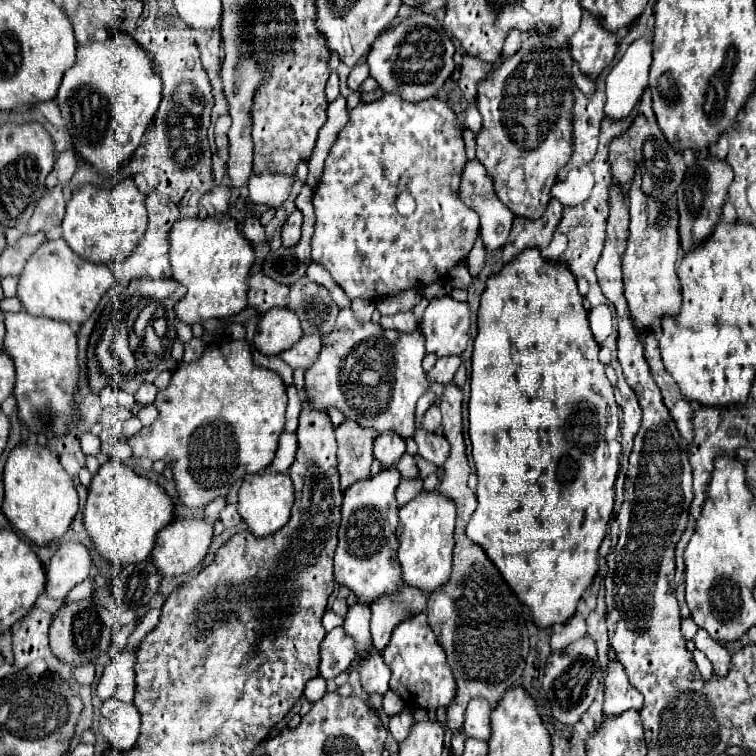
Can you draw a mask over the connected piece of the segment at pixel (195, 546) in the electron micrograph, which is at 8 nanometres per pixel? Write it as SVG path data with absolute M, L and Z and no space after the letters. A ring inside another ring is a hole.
M178 518L156 536L156 544L154 544L150 560L162 580L172 580L176 576L192 572L204 560L204 556L210 548L210 542L212 542L212 524L210 522L206 522L204 518Z

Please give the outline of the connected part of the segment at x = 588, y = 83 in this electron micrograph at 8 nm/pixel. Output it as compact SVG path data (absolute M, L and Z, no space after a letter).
M579 71L574 78L574 82L576 82L576 86L584 92L584 94L588 94L588 92L594 92L595 90L595 80L586 76L586 74Z

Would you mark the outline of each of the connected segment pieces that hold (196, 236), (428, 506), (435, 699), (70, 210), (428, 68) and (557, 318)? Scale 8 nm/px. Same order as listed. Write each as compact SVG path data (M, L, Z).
M210 216L210 218L188 218L178 220L170 230L170 266L172 266L172 280L186 288L184 298L176 304L174 312L176 318L188 326L202 324L208 318L230 318L236 316L246 308L246 278L254 264L254 248L252 244L240 234L238 222L232 216Z
M422 490L414 500L400 508L398 522L398 560L402 562L402 580L408 586L416 586L424 592L436 590L440 584L448 582L452 568L452 548L454 548L454 500L442 496L436 490Z
M424 612L410 614L394 628L390 642L382 650L382 658L392 672L390 690L398 694L406 706L438 710L452 704L452 698L456 696L456 680Z
M132 178L120 180L114 188L102 188L94 184L84 184L72 194L72 200L66 204L66 216L62 220L62 238L66 244L84 260L88 262L100 262L108 264L110 260L124 260L130 256L130 252L138 246L138 242L144 238L144 232L148 228L148 212L144 206L144 194L138 190Z
M416 14L376 38L368 52L370 76L384 92L396 92L402 100L416 104L436 96L450 78L454 72L454 52L456 48L442 24L430 14Z
M526 248L524 252L520 252L520 256L516 256L516 260L512 260L512 262L508 262L508 264L504 264L504 268L498 272L498 274L492 274L490 278L488 278L488 282L486 282L486 288L484 288L484 292L482 292L482 298L480 298L480 308L478 308L478 336L476 336L476 340L474 340L474 354L472 354L472 371L471 371L471 392L470 392L470 430L468 430L468 434L470 434L470 440L472 440L472 458L474 458L474 464L476 464L476 474L480 472L480 482L478 482L478 508L476 508L476 512L474 512L474 516L470 518L470 522L468 522L468 526L466 526L466 534L468 534L468 538L472 540L472 542L480 542L480 546L488 552L488 556L490 556L490 560L500 568L500 574L508 580L508 586L520 596L520 600L532 610L532 618L534 618L534 622L540 626L540 628L548 628L548 626L552 626L552 624L564 624L566 620L570 620L572 616L574 616L574 612L576 612L576 604L578 604L578 600L580 600L580 596L584 594L584 590L590 586L590 582L592 582L592 578L596 576L596 572L598 572L598 548L600 548L600 542L604 540L604 536L606 536L606 530L608 530L608 518L610 518L610 514L612 514L612 506L614 506L614 480L616 480L616 476L618 476L618 470L620 470L620 444L618 444L618 440L616 440L616 436L618 436L618 426L620 426L620 418L618 418L618 404L616 404L616 400L614 400L614 388L612 388L612 384L610 384L610 380L606 378L606 364L602 364L600 360L598 360L598 350L600 350L600 346L598 346L598 342L594 340L594 336L592 336L592 332L590 332L590 326L588 326L588 310L584 308L584 298L580 296L580 292L578 292L578 288L576 288L576 280L574 280L574 276L572 276L572 272L568 270L568 266L564 264L564 262L550 262L550 260L546 260L542 254L540 254L540 250L536 250L536 248Z

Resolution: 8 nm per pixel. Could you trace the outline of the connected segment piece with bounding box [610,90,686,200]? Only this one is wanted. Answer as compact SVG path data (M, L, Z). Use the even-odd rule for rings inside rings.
M644 90L642 98L640 98L640 104L638 104L636 118L626 128L626 132L616 136L610 144L610 168L612 168L612 174L614 174L616 182L626 190L626 184L634 176L636 166L638 166L638 170L642 174L644 192L656 196L658 200L664 200L664 198L670 198L676 192L676 188L680 186L680 180L684 178L684 172L686 172L686 164L682 160L682 154L676 152L668 144L666 136L660 132L660 126L654 118L650 102L652 102L650 92Z

